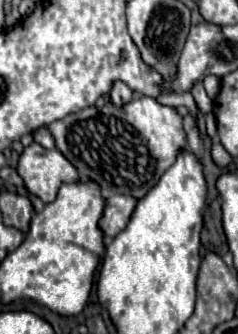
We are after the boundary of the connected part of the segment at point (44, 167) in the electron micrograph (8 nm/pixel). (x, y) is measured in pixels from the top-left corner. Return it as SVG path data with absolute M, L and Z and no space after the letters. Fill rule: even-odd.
M38 143L24 149L18 161L18 173L22 175L26 189L38 195L44 203L52 203L62 183L80 181L74 165L56 149L48 151Z

